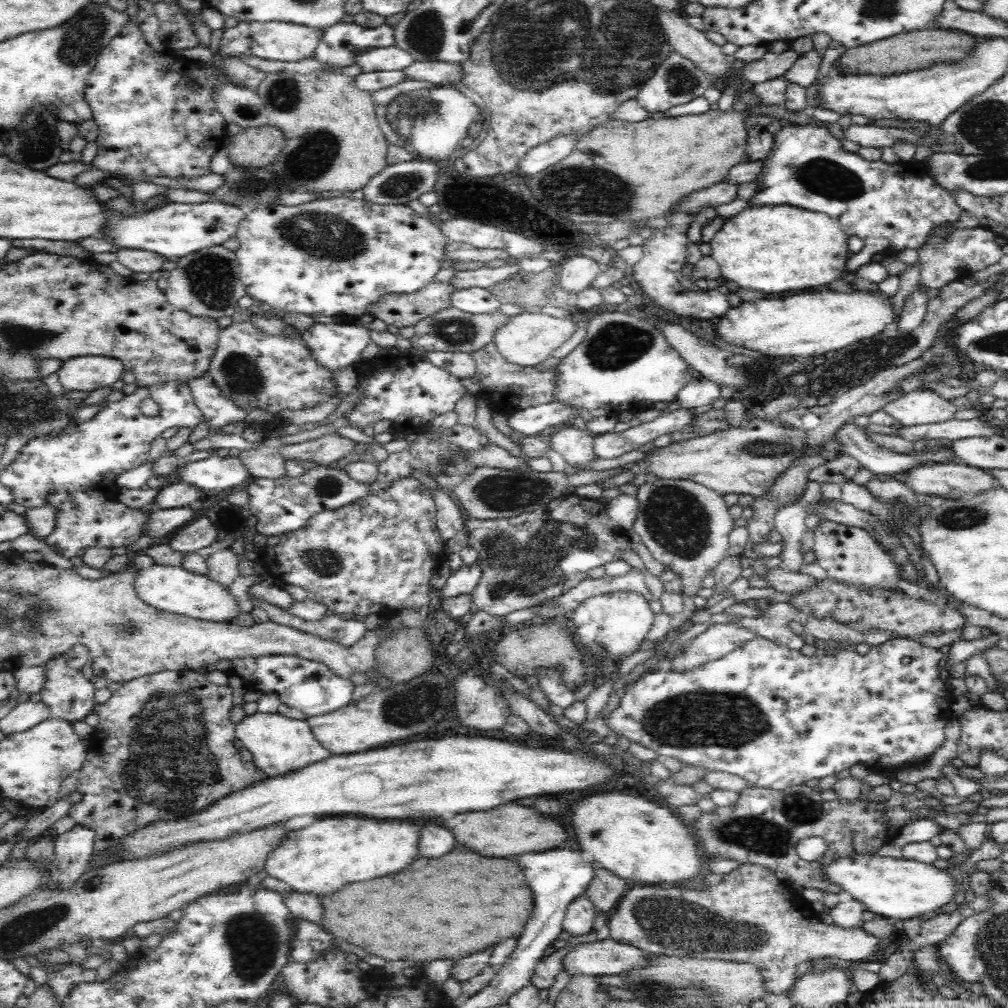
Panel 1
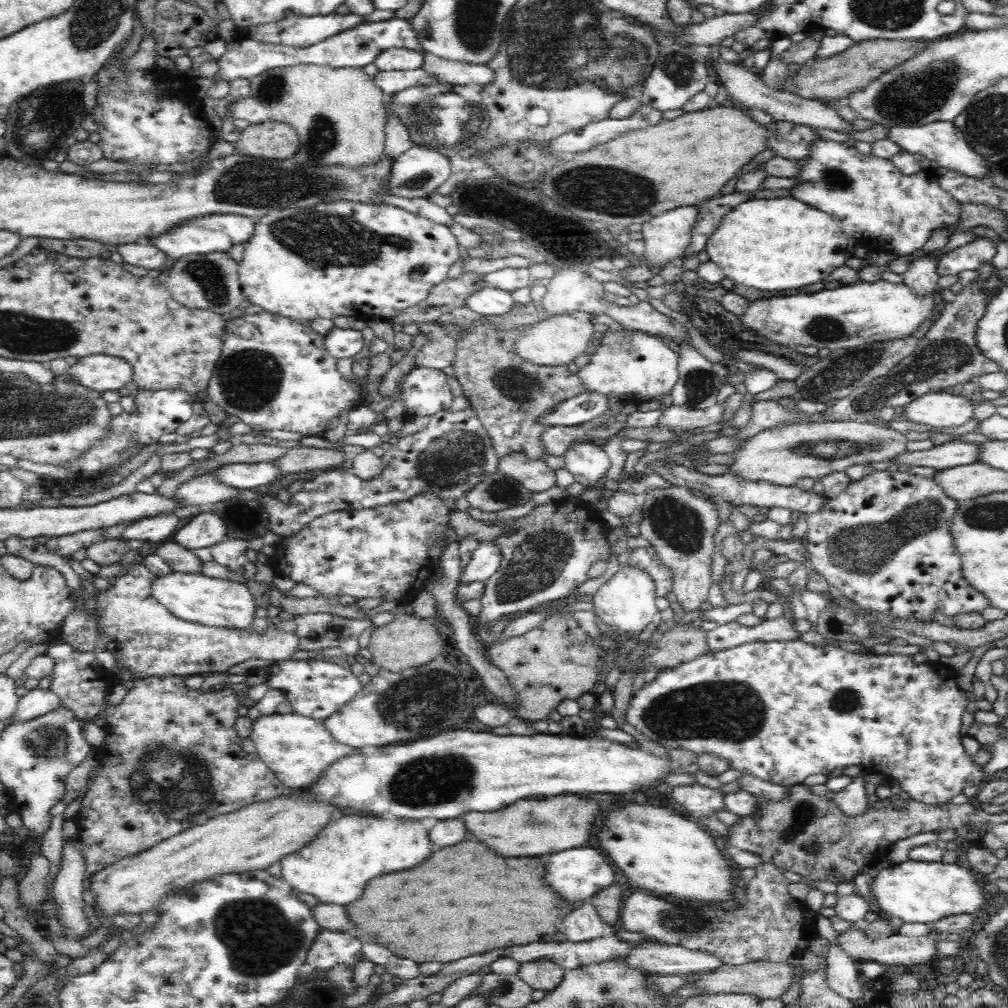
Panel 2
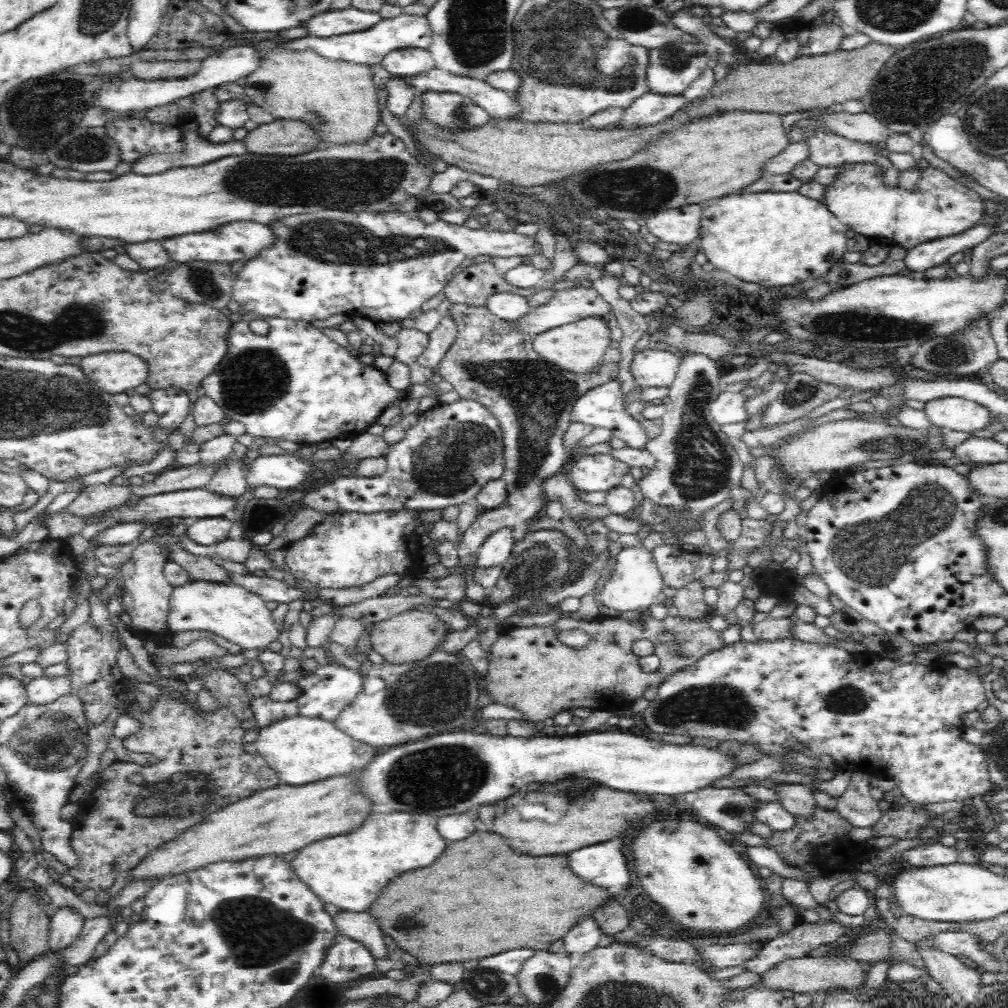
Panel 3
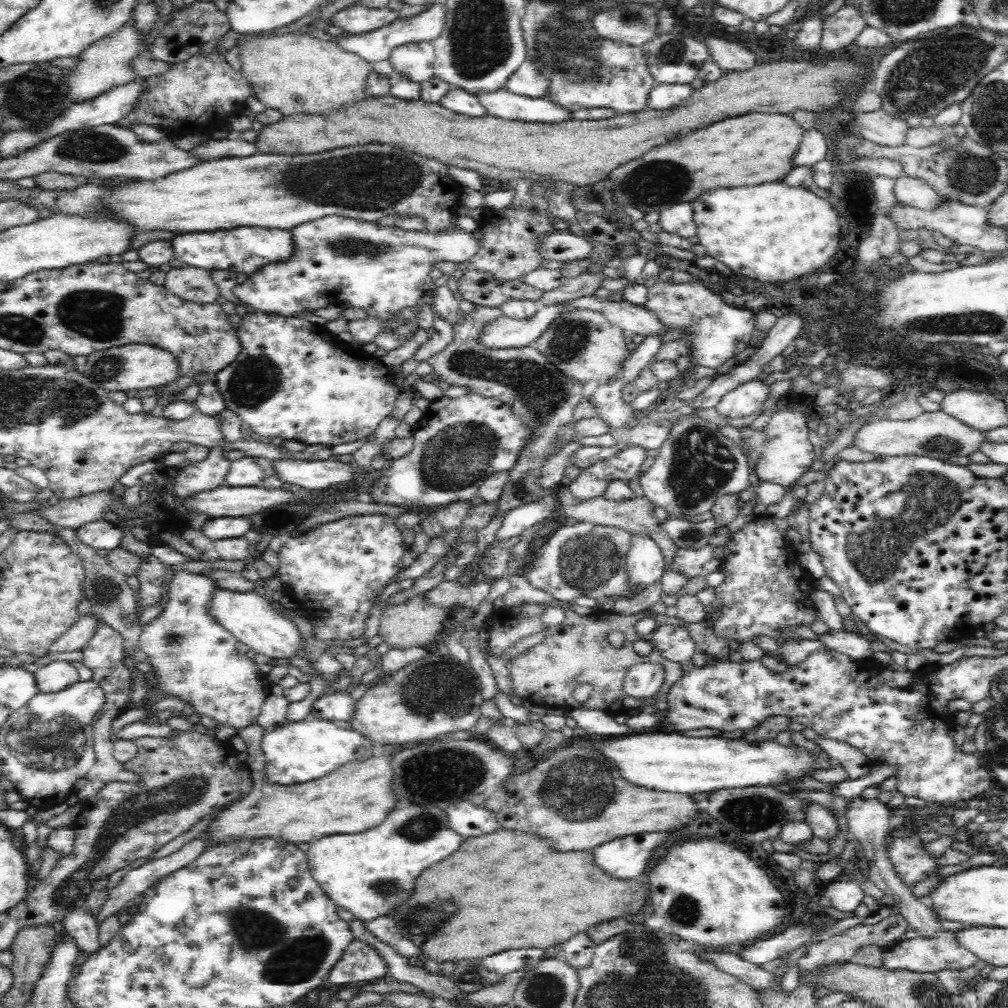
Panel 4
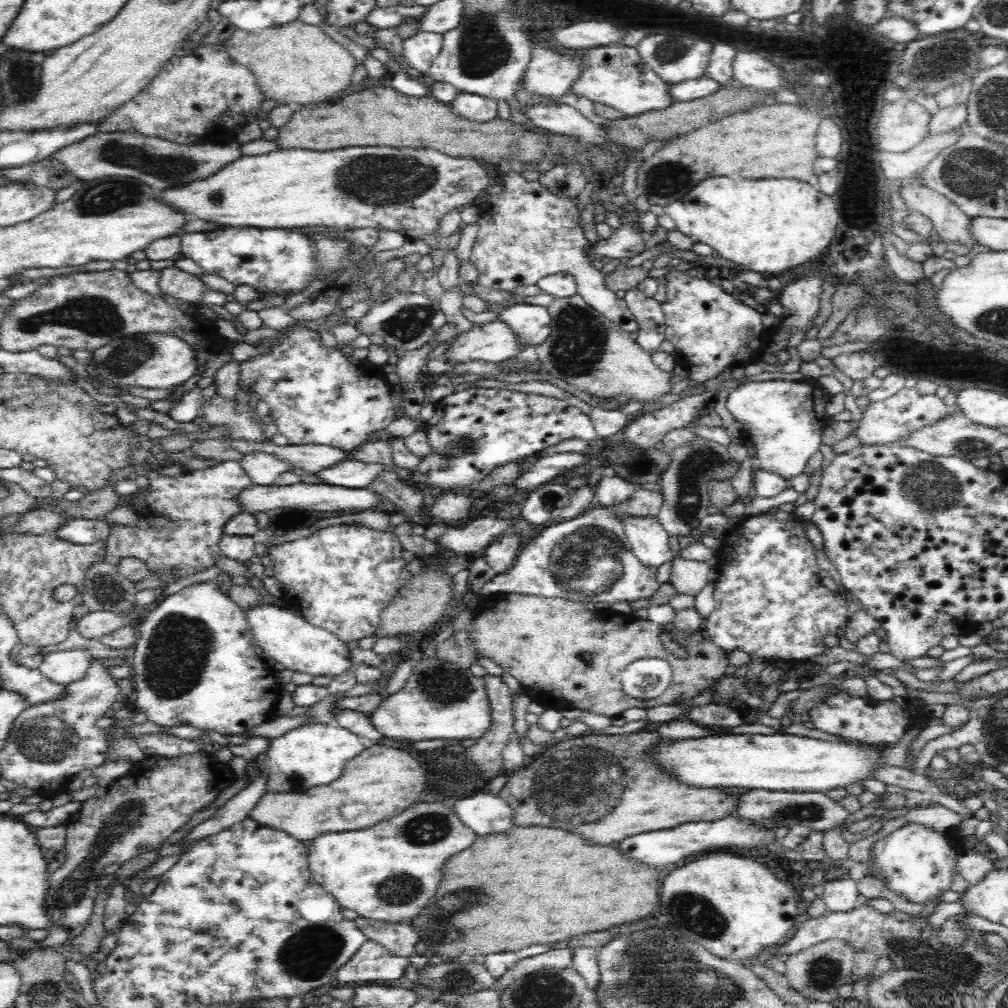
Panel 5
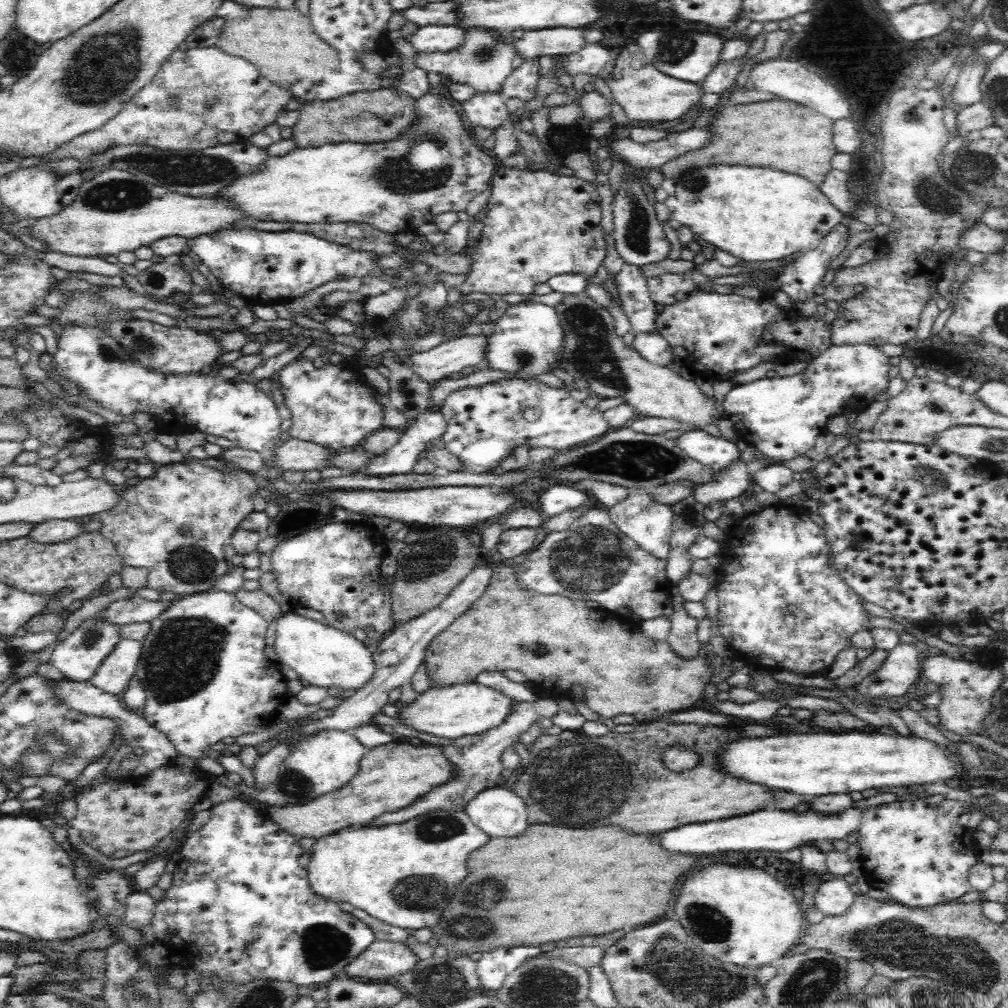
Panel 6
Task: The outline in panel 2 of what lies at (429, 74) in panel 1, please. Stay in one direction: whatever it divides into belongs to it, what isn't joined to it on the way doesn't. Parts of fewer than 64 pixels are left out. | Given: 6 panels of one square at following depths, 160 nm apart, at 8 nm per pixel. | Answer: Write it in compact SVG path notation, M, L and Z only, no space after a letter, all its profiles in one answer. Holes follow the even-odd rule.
M430 54L423 56L421 68L442 84L452 86L479 85L482 88L493 80L492 70L485 64L450 62Z

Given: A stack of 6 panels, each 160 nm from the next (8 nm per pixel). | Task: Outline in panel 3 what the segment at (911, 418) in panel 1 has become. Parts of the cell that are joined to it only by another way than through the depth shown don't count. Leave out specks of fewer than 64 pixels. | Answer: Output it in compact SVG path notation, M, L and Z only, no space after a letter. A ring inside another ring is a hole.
M942 396L925 402L922 409L931 426L945 431L974 432L989 423L989 410L977 402L960 396Z

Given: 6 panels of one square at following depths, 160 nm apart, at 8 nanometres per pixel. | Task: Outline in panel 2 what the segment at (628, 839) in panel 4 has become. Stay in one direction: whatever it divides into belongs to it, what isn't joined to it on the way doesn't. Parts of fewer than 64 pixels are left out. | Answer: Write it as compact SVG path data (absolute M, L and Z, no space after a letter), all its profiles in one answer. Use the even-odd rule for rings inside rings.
M570 848L550 856L550 880L554 880L554 888L558 888L562 896L570 896L572 902L568 902L568 907L574 908L581 902L591 902L592 896L610 887L614 882L614 870L596 848Z

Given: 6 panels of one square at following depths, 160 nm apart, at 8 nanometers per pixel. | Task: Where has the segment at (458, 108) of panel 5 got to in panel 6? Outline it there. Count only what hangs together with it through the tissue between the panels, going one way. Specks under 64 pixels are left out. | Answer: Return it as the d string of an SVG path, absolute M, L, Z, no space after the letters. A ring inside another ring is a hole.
M490 92L475 93L469 100L460 104L464 119L470 125L497 129L508 118L508 108L501 94Z

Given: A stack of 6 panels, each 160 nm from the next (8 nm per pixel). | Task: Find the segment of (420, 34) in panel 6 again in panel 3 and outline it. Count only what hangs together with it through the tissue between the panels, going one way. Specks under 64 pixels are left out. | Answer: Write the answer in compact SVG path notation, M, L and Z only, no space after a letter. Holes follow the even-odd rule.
M420 49L392 50L381 64L390 74L397 77L414 76L435 68L429 52Z

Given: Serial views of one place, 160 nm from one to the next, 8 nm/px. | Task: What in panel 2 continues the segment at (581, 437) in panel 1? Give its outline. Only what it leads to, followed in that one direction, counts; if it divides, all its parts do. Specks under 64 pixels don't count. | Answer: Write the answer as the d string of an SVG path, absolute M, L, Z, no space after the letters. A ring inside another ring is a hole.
M595 440L570 442L562 457L565 468L574 475L575 481L583 486L594 485L596 480L606 475L610 466L610 459L602 449L602 443Z

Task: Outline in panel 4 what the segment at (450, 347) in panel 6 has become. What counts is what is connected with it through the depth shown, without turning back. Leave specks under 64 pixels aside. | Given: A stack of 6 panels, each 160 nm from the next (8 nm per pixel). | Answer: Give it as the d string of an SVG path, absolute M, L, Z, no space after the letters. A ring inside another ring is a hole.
M558 304L539 306L534 316L522 320L501 314L483 328L478 339L483 346L495 348L495 350L533 345L533 342L546 332L552 321L568 311L572 311L570 306Z

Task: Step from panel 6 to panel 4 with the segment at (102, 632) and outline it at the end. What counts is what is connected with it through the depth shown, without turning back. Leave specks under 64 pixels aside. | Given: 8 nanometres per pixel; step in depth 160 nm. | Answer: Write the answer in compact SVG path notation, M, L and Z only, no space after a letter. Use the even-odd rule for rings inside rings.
M53 661L47 666L37 668L36 687L38 693L55 693L79 681L78 671L68 661Z

